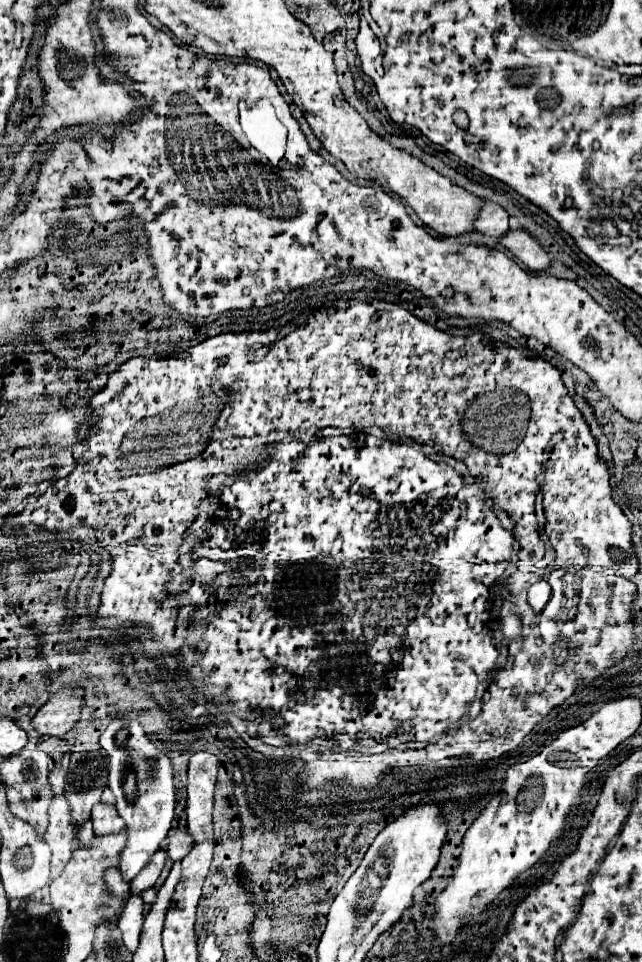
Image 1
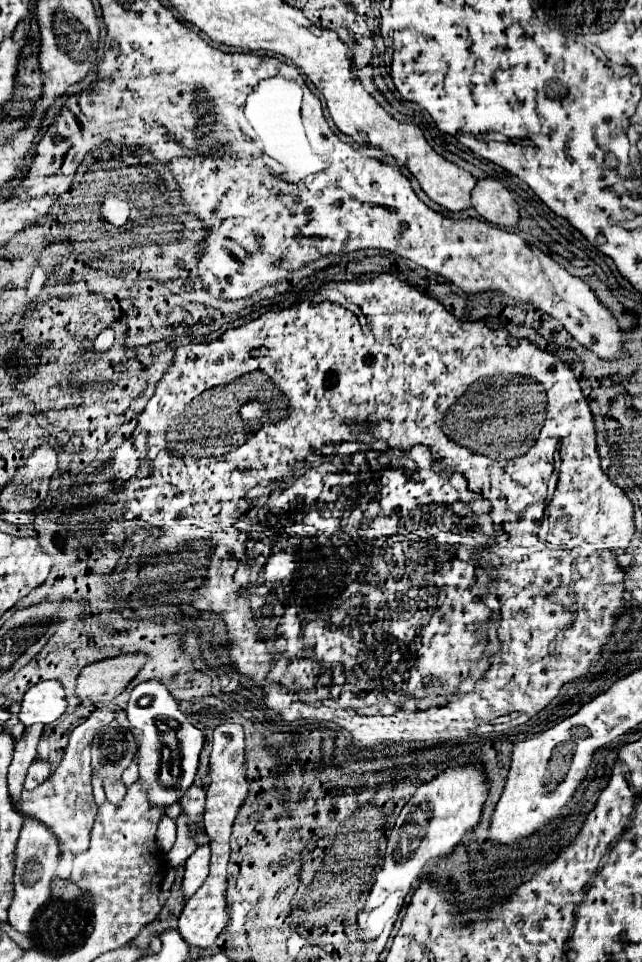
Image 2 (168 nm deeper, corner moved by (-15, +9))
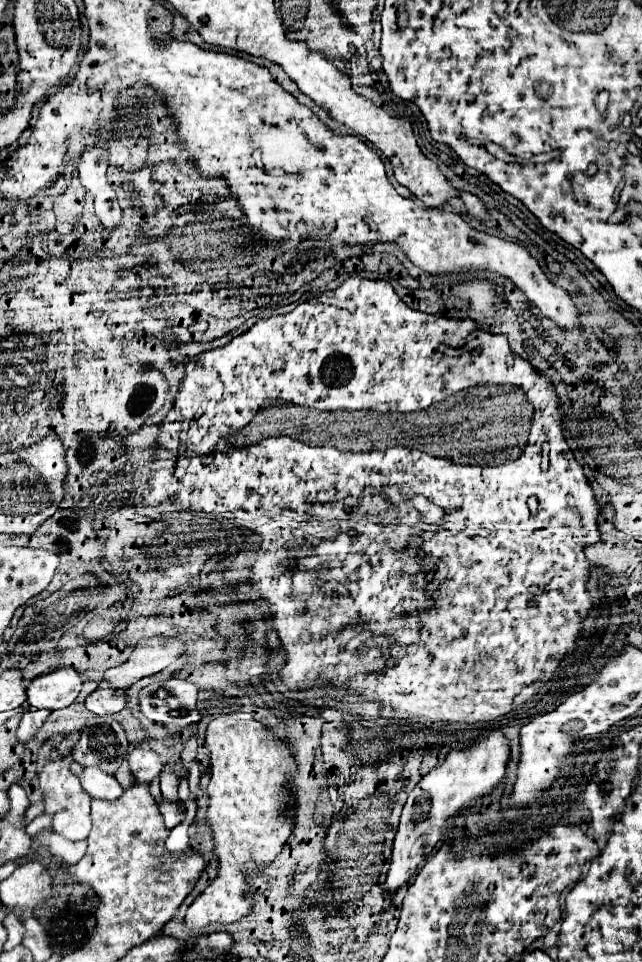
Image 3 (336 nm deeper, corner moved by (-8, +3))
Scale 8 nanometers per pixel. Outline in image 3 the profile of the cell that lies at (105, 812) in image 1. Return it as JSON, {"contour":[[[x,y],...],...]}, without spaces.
{"contour":[[[84,767],[80,783],[84,791],[94,799],[118,799],[124,793],[116,777],[100,771],[98,767]]]}

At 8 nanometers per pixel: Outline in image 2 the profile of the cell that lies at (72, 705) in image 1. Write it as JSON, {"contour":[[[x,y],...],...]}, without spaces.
{"contour":[[[127,653],[95,661],[83,667],[77,677],[77,689],[75,689],[79,703],[85,703],[87,699],[95,705],[109,703],[129,685],[129,681],[137,675],[143,663],[145,655]]]}

